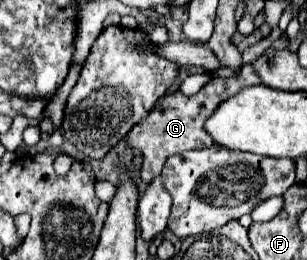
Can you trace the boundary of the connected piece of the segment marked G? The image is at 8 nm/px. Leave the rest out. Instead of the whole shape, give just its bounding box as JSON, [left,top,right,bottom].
[125,64,261,184]

